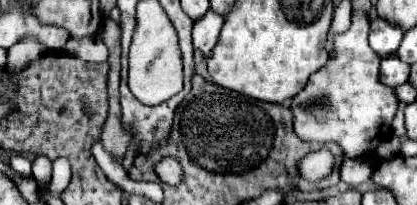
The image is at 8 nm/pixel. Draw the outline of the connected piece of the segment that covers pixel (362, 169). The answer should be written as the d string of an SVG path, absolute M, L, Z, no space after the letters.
M346 158L340 168L340 180L350 186L358 186L370 178L370 170L372 162L368 158L356 158L356 160Z

